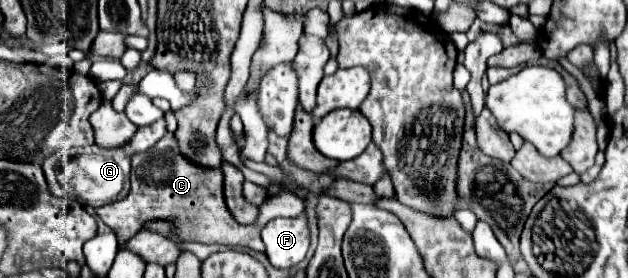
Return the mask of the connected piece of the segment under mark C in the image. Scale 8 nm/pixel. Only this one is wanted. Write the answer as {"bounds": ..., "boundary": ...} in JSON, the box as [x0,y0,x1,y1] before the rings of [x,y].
{"bounds":[102,134,304,252],"boundary":[[[166,134],[162,140],[156,142],[156,148],[152,148],[152,156],[148,154],[134,154],[132,156],[132,188],[130,194],[122,200],[122,202],[114,202],[114,214],[102,214],[104,220],[108,222],[108,226],[116,232],[118,242],[126,242],[130,240],[148,220],[176,220],[176,224],[180,224],[180,232],[176,232],[176,242],[178,246],[184,246],[184,242],[200,242],[200,244],[222,244],[222,246],[244,246],[250,250],[258,250],[264,252],[264,244],[260,240],[260,230],[264,228],[264,224],[276,216],[298,216],[304,210],[302,200],[292,192],[292,190],[280,190],[278,194],[266,198],[266,202],[260,206],[260,214],[256,218],[254,224],[238,224],[232,214],[228,212],[226,204],[224,204],[224,176],[220,168],[196,168],[196,164],[188,164],[188,160],[184,160],[184,156],[180,156],[178,150],[178,140],[174,138],[174,134]]]}

